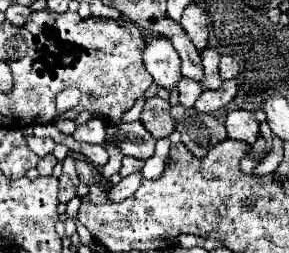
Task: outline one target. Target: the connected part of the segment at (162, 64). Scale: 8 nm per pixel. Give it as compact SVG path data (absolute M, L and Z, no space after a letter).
M152 39L144 49L144 65L148 73L154 77L158 87L172 91L178 87L182 73L180 73L180 57L168 39Z

